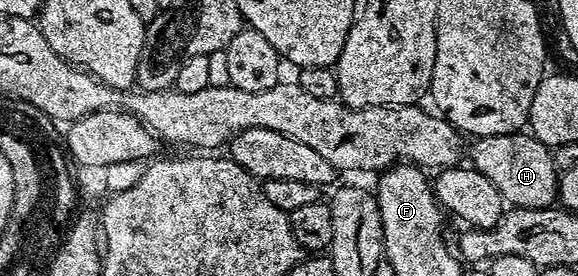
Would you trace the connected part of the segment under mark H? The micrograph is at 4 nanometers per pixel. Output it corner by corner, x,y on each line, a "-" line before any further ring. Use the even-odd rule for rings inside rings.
530,132
506,133
481,137
470,142
470,164
483,173
508,206
521,209
545,209
556,204
559,195
560,170
555,168
552,150
540,143

